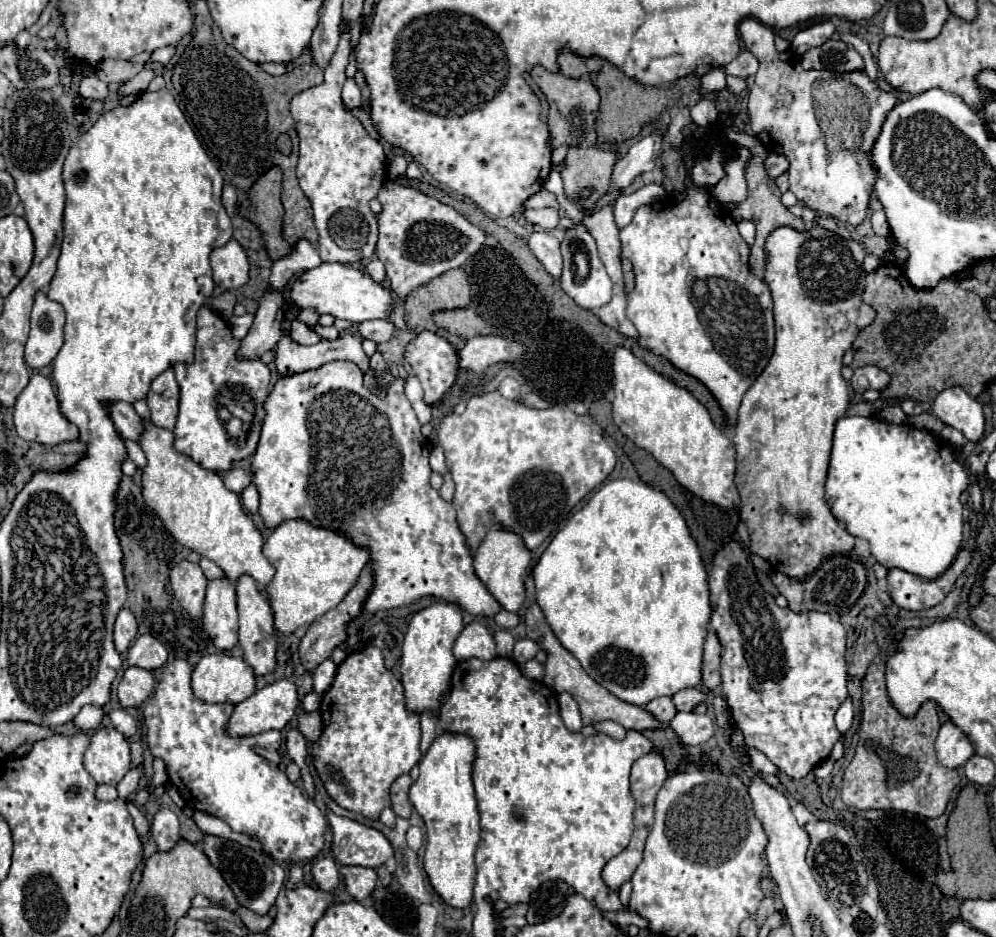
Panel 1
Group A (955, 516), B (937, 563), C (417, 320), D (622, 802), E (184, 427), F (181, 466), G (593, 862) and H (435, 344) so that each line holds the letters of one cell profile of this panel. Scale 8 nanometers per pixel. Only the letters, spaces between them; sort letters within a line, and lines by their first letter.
A B
C
D G
E
F
H

